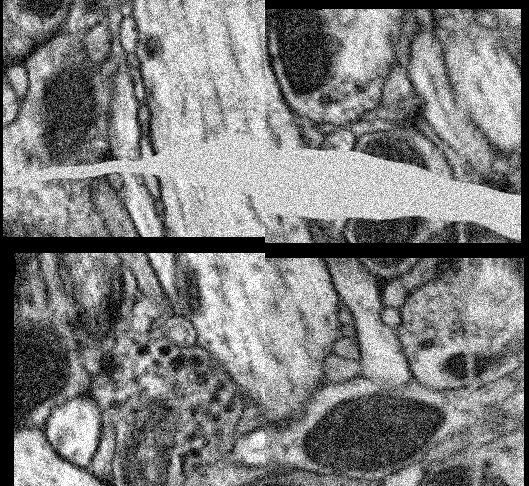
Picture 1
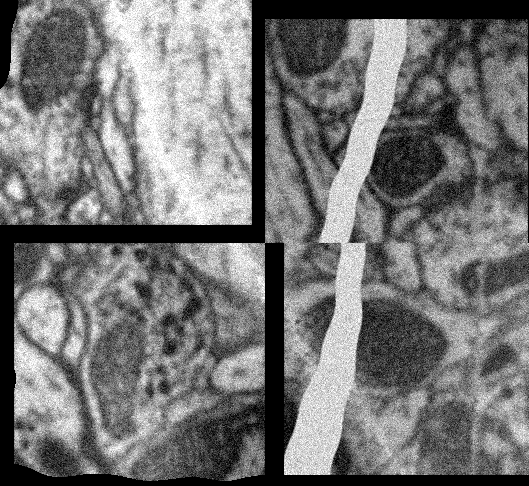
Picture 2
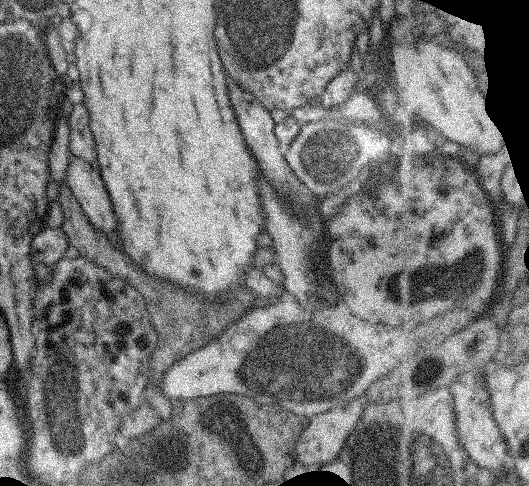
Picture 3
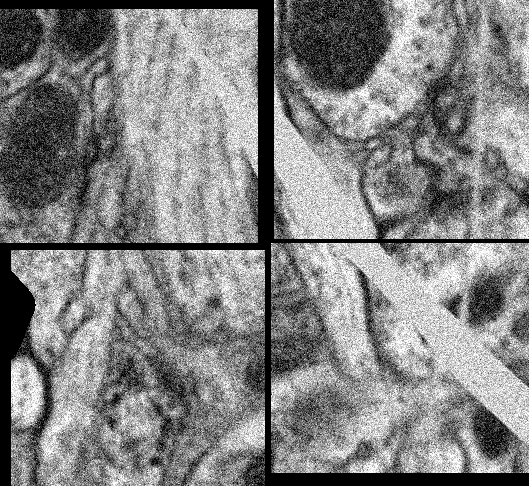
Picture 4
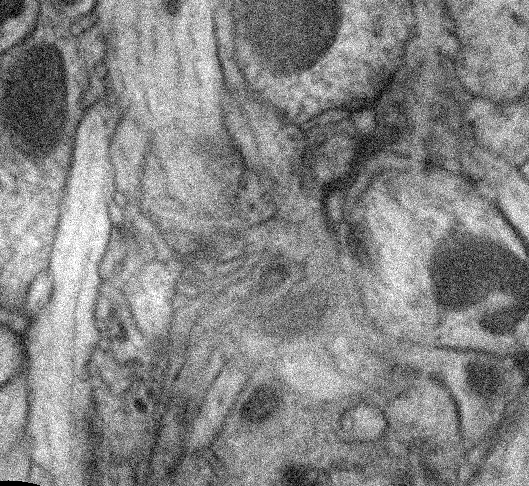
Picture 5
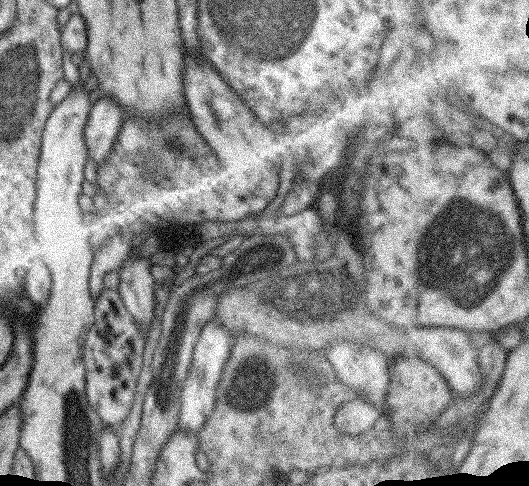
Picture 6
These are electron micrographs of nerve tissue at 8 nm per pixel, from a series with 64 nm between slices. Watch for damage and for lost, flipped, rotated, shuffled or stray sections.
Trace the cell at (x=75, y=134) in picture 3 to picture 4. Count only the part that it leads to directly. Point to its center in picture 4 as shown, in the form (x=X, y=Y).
(x=111, y=209)

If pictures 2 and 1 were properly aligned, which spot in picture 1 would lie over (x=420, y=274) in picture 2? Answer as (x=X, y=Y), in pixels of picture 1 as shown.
(x=406, y=365)

